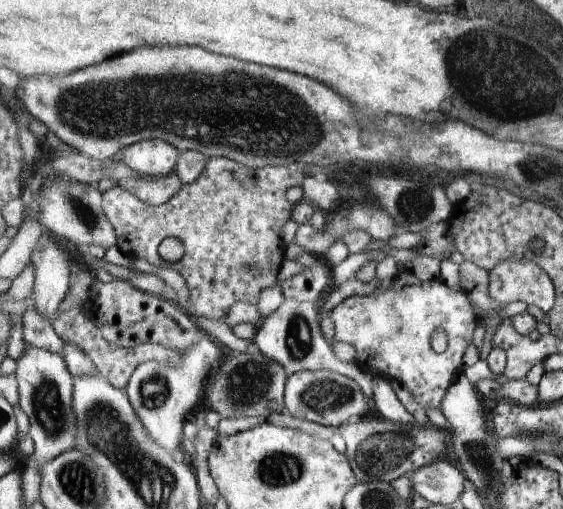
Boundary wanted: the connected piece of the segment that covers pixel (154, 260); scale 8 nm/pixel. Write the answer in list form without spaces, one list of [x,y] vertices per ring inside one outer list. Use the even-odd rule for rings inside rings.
[[[217,157],[209,160],[206,165],[205,171],[202,173],[201,177],[197,181],[190,184],[184,184],[184,186],[167,202],[162,206],[152,206],[147,202],[144,202],[140,197],[132,194],[129,190],[123,189],[121,185],[110,189],[103,193],[104,197],[104,207],[106,216],[110,219],[110,222],[114,225],[114,230],[118,235],[117,246],[122,251],[122,253],[127,254],[131,259],[142,259],[147,260],[156,266],[161,266],[162,268],[173,268],[184,275],[187,283],[190,285],[191,303],[194,305],[197,315],[201,315],[211,321],[221,321],[224,323],[223,319],[227,315],[231,305],[235,305],[237,301],[243,301],[247,303],[256,304],[259,303],[260,297],[262,296],[262,291],[264,289],[272,288],[273,286],[279,285],[279,271],[283,267],[286,259],[286,249],[287,243],[281,235],[282,229],[286,226],[286,223],[293,219],[292,215],[294,213],[295,204],[289,203],[287,201],[287,191],[293,186],[302,186],[303,182],[306,180],[306,176],[303,175],[302,171],[293,166],[267,166],[264,168],[250,168],[241,165],[235,160],[226,157]],[[169,235],[179,235],[183,237],[183,241],[186,243],[186,254],[181,262],[175,264],[170,264],[166,259],[163,259],[159,255],[159,245],[163,239],[167,239]]]

